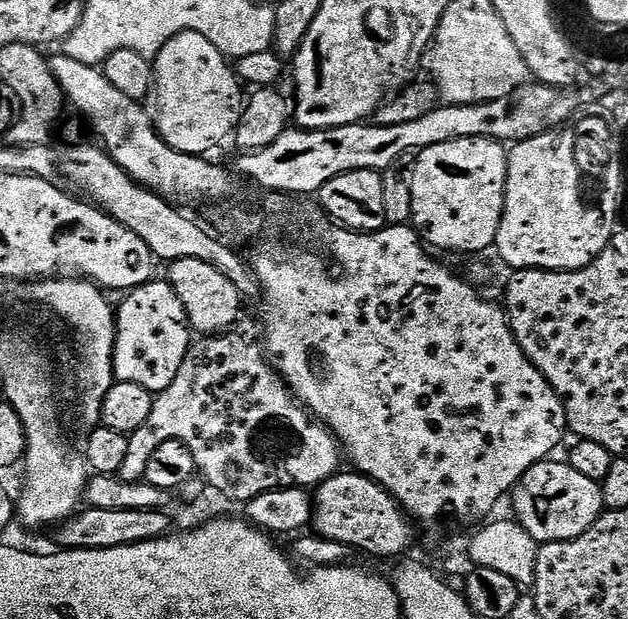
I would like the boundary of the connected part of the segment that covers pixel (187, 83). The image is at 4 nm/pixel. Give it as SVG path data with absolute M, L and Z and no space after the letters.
M185 30L180 32L176 36L172 36L172 40L168 40L168 44L164 44L164 48L160 48L160 52L153 59L152 65L154 67L154 89L153 93L158 94L158 114L156 110L156 125L158 127L158 134L165 140L167 144L171 146L176 152L181 154L197 154L199 156L209 155L211 152L209 150L214 150L226 137L228 139L235 133L238 126L238 121L240 121L243 107L244 107L244 91L243 83L240 81L235 67L230 66L228 63L227 55L220 52L220 48L216 44L212 44L212 40L208 40L204 36L200 36L200 32L192 32L191 30Z

